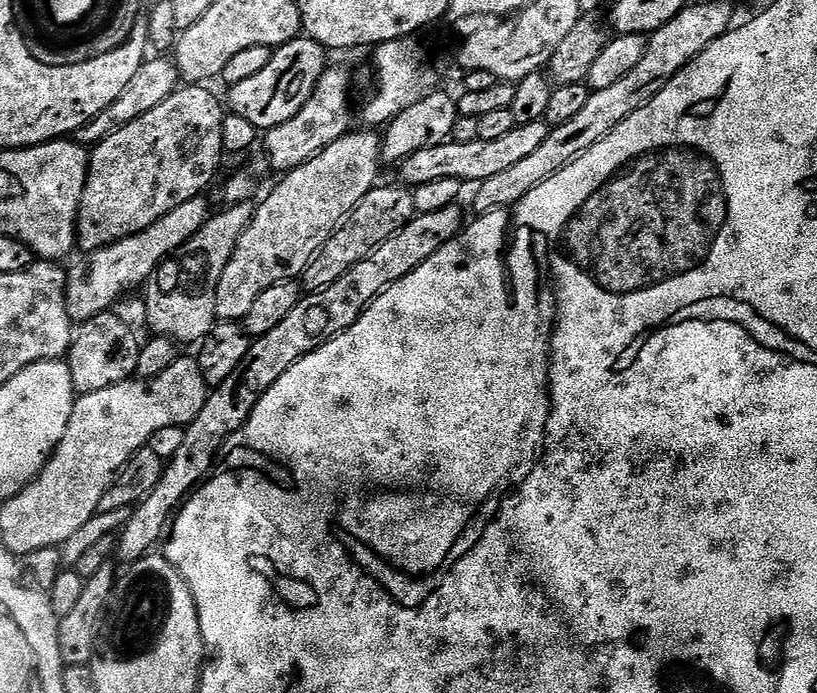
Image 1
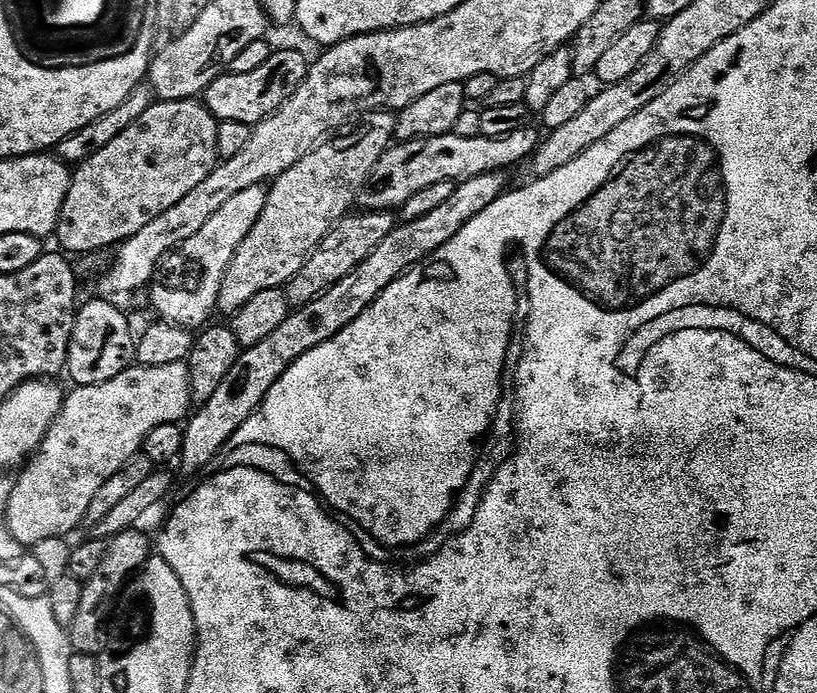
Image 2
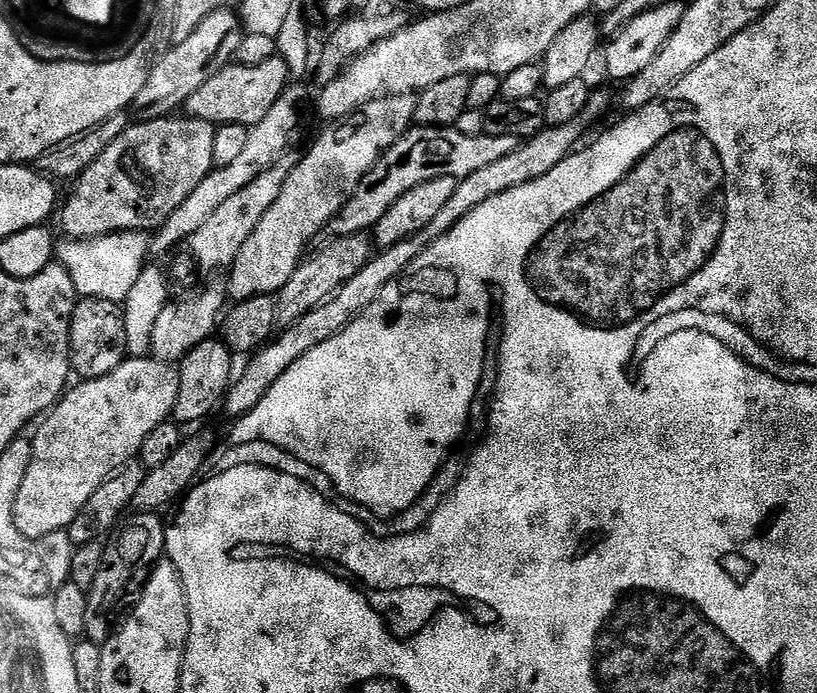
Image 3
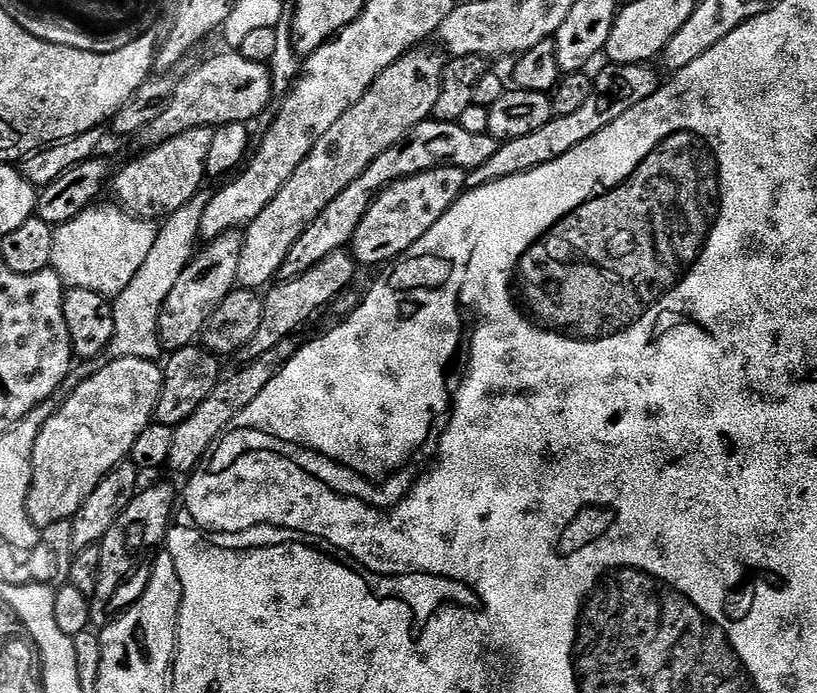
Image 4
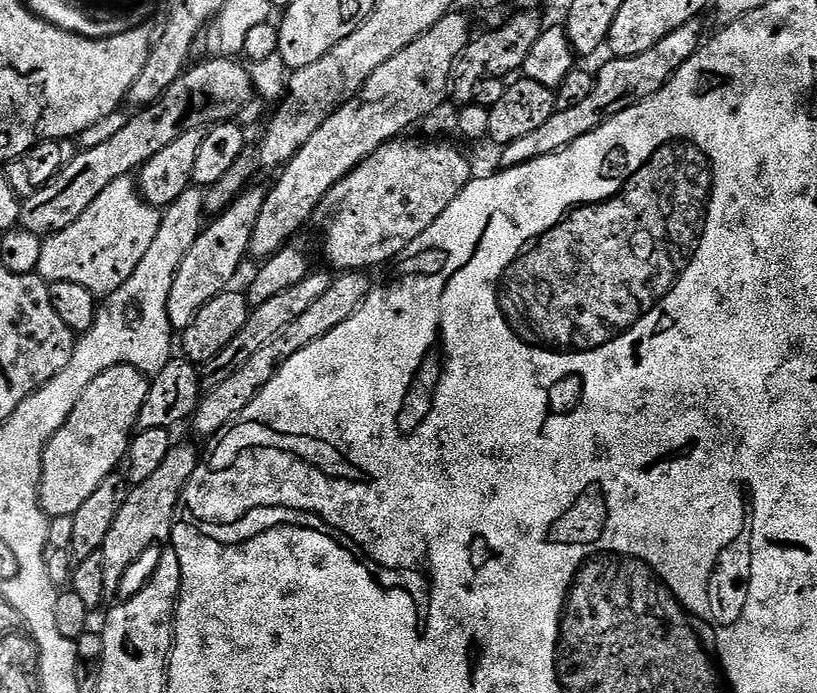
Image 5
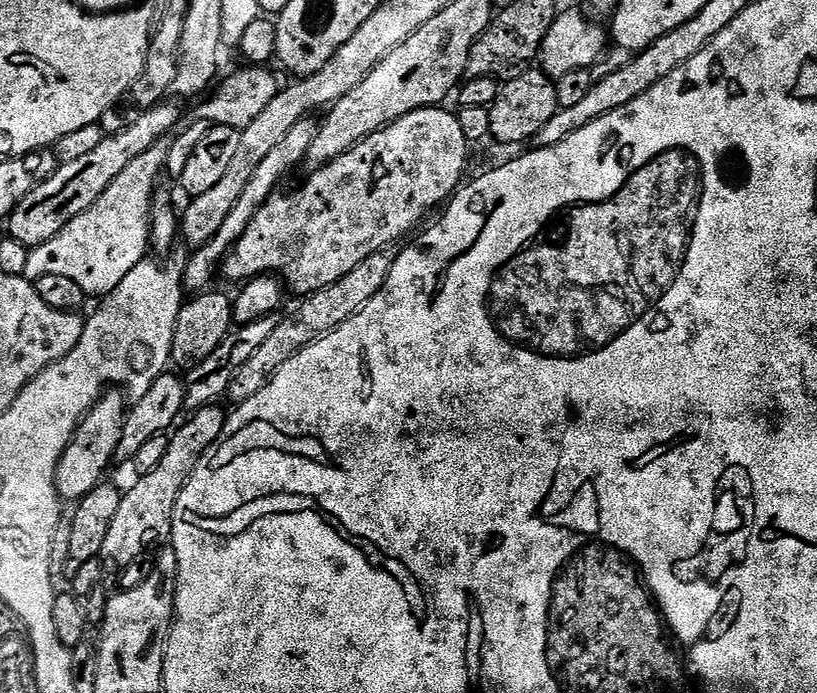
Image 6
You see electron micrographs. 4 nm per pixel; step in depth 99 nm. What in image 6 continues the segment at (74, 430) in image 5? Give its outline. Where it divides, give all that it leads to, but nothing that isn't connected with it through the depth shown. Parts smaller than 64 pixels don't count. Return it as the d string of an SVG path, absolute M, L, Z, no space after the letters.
M108 390L80 421L76 433L62 454L56 472L56 488L65 501L79 502L105 479L104 471L111 466L112 460L117 459L118 442L122 438L122 426L129 407L123 391Z

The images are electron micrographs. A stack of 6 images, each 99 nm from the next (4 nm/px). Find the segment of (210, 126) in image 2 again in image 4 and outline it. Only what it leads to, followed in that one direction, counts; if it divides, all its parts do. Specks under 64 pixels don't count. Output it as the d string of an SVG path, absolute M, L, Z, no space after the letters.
M210 128L186 130L157 148L141 151L137 160L132 160L120 173L115 173L116 196L118 204L125 212L145 220L160 222L164 217L174 214L186 202L190 202L205 187L208 176L206 154L214 142L214 131Z

